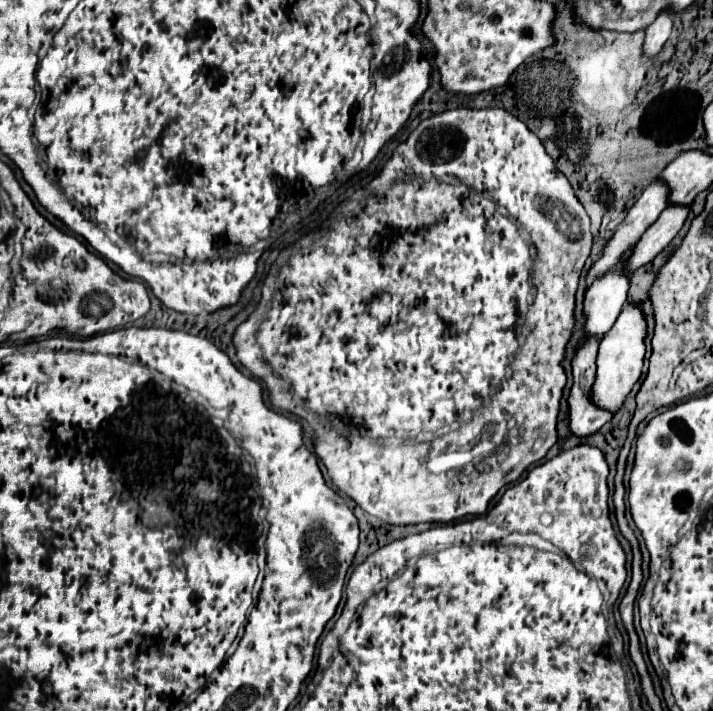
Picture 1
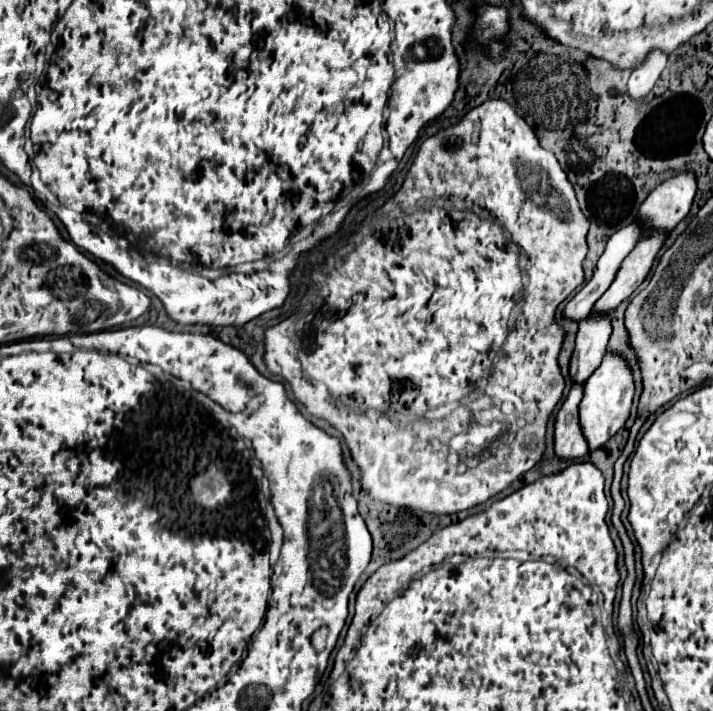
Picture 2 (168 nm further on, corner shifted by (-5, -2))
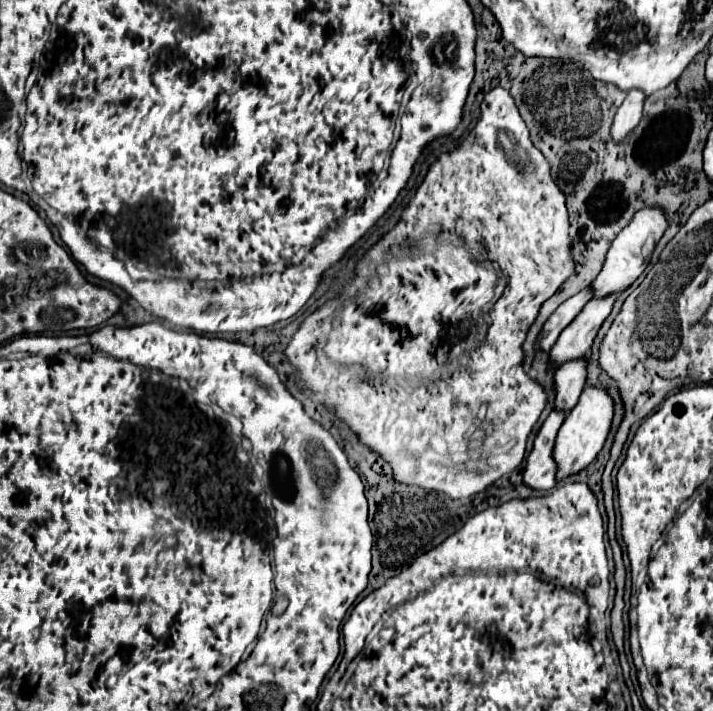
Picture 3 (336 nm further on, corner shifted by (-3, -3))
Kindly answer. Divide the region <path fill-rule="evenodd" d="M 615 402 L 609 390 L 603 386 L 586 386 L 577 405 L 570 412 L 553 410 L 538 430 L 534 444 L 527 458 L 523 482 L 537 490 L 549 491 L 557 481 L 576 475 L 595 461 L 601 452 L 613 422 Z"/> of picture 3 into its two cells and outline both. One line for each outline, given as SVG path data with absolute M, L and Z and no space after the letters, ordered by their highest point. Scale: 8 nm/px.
M586 386L581 393L577 405L566 413L565 421L557 434L554 447L554 458L558 462L558 477L556 481L567 479L570 475L576 475L580 470L595 461L601 452L613 422L615 402L609 390L603 386Z
M553 410L538 430L534 444L527 458L523 482L537 490L549 491L556 485L558 462L554 458L554 447L559 428L565 421L566 412Z

